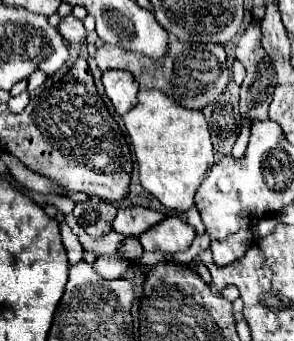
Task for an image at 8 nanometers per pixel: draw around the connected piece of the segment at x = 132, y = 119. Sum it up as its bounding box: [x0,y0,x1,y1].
[122,89,214,211]

